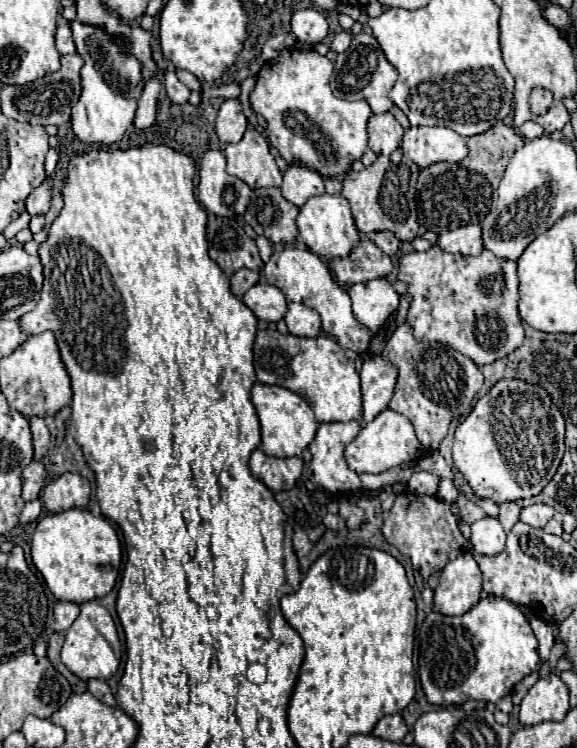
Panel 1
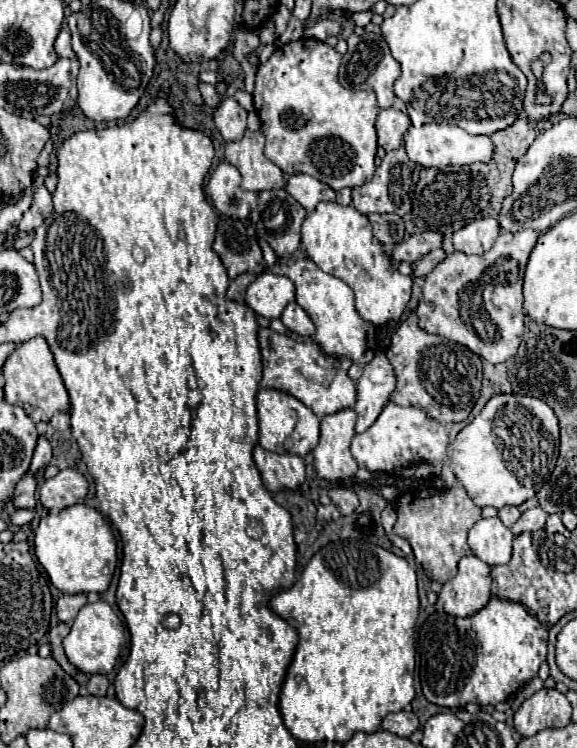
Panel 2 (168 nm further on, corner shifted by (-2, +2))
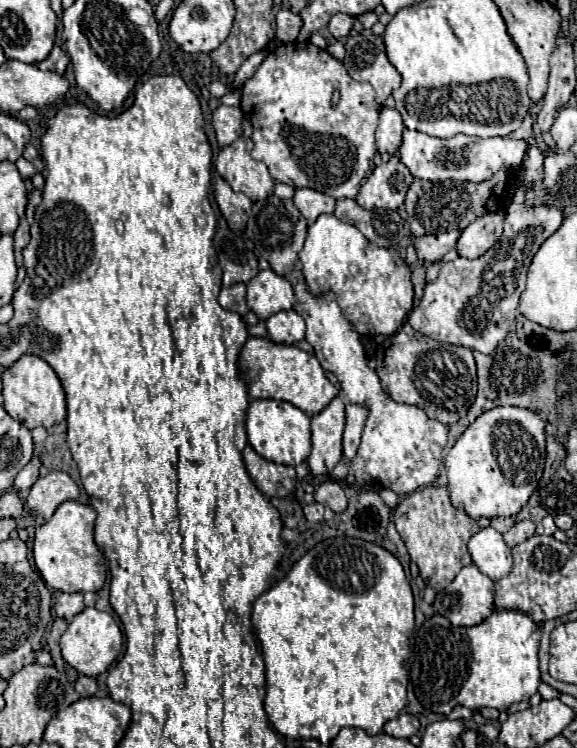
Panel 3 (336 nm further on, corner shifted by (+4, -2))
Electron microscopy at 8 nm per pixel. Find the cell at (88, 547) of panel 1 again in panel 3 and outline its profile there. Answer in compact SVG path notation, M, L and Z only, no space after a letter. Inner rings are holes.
M64 501L50 521L36 529L34 537L34 563L44 583L58 591L86 593L98 591L106 581L104 555L94 543L94 521L96 511L90 505L78 501Z

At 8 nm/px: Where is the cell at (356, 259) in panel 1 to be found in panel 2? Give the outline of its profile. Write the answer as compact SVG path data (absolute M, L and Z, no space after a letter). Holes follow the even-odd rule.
M424 231L418 235L412 235L408 239L404 239L402 243L394 245L390 259L396 263L408 261L408 263L416 263L418 259L422 259L428 251L440 247L442 243L442 235L440 233L432 233L432 231Z

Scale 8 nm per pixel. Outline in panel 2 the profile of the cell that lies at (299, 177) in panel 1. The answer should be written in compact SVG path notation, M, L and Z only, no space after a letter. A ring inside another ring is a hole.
M296 173L286 181L286 191L308 211L312 213L320 201L334 201L336 193L322 181L312 175Z

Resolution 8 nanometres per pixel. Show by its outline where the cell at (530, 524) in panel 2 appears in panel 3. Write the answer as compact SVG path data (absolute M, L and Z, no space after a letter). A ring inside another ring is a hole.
M520 521L520 523L516 523L510 531L506 531L504 533L504 541L506 541L506 545L508 547L516 547L516 545L520 545L520 543L524 543L528 537L532 537L534 535L534 523L532 521Z

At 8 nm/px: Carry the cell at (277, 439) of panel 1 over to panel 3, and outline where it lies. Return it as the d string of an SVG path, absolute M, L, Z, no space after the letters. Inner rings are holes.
M256 399L250 403L246 413L246 433L248 443L254 447L258 455L272 463L282 463L296 467L304 463L310 455L310 417L294 407L288 401L274 401L274 399Z

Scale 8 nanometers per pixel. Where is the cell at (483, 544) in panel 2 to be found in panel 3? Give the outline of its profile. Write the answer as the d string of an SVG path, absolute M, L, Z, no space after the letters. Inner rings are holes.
M488 527L476 533L470 539L468 549L472 553L474 565L492 581L498 581L512 571L510 547L504 543L502 533L498 533L496 529Z

